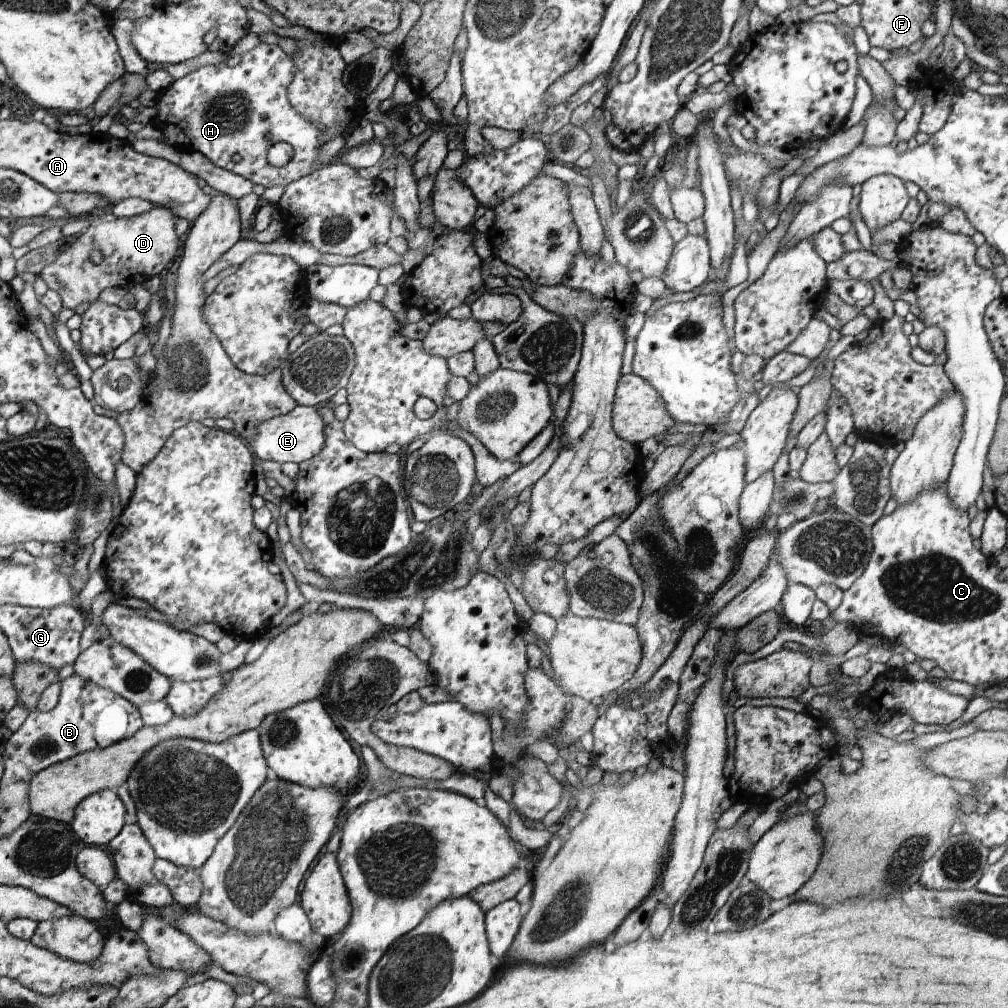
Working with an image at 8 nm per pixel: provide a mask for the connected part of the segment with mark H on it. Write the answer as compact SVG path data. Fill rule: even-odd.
M260 43L250 52L243 54L242 60L234 68L225 63L207 65L188 74L181 80L158 93L156 107L158 114L152 121L163 135L163 142L182 151L200 152L210 163L261 184L266 189L273 186L288 186L304 175L312 173L312 164L320 153L318 136L320 132L312 127L298 112L291 107L287 89L294 79L295 65L291 56L287 56L278 45ZM276 142L288 142L294 150L294 156L288 164L274 168L268 164L268 148Z

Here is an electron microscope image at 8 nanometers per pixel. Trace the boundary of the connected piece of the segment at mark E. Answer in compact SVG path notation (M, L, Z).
M298 405L289 414L267 419L257 428L257 434L250 440L252 452L258 460L302 463L319 455L326 446L326 422L318 410L319 406Z

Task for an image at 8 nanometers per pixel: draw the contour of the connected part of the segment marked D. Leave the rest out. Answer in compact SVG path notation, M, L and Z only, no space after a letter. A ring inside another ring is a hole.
M153 205L150 211L134 217L118 219L100 216L79 239L66 249L57 250L56 259L38 276L41 276L47 289L59 293L64 307L74 310L80 304L97 302L104 289L130 289L138 281L158 276L176 256L178 246L180 236L176 234L176 212L166 205ZM94 250L102 253L100 264L94 264L90 260L90 254Z

